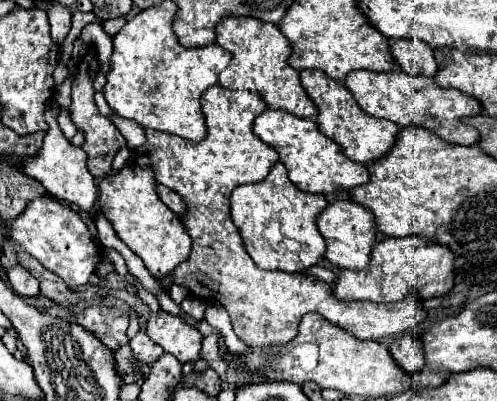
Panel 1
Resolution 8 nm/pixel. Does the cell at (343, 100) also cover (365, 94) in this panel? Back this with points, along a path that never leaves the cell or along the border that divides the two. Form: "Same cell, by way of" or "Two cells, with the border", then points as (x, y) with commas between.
Two cells, with the border (343, 81), (344, 86), (356, 99), (357, 105), (366, 114), (384, 120), (391, 120), (401, 129)

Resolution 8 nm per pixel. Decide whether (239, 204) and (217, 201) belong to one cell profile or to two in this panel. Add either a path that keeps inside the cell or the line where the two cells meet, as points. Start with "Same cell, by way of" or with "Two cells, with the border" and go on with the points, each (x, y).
Two cells, with the border (267, 176), (261, 182), (244, 184), (234, 188), (230, 196), (230, 216), (244, 244)

